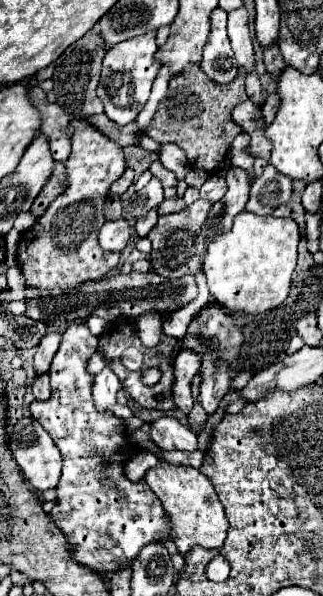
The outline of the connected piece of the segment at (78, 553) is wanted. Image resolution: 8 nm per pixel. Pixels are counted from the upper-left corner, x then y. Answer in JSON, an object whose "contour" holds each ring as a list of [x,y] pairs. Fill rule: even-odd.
{"contour":[[[83,322],[71,324],[65,330],[63,342],[49,368],[53,396],[47,402],[33,402],[31,416],[51,434],[63,456],[63,474],[57,484],[57,502],[51,510],[51,518],[67,536],[73,550],[73,558],[77,562],[97,572],[115,572],[121,566],[129,566],[145,544],[161,542],[161,536],[169,534],[169,522],[159,498],[155,498],[155,494],[147,488],[145,480],[133,484],[123,474],[125,462],[133,452],[139,452],[139,448],[125,442],[127,436],[121,420],[111,416],[109,412],[95,412],[91,400],[93,376],[87,372],[87,360],[93,356],[95,350],[97,350],[97,336],[91,334],[87,324]]]}

